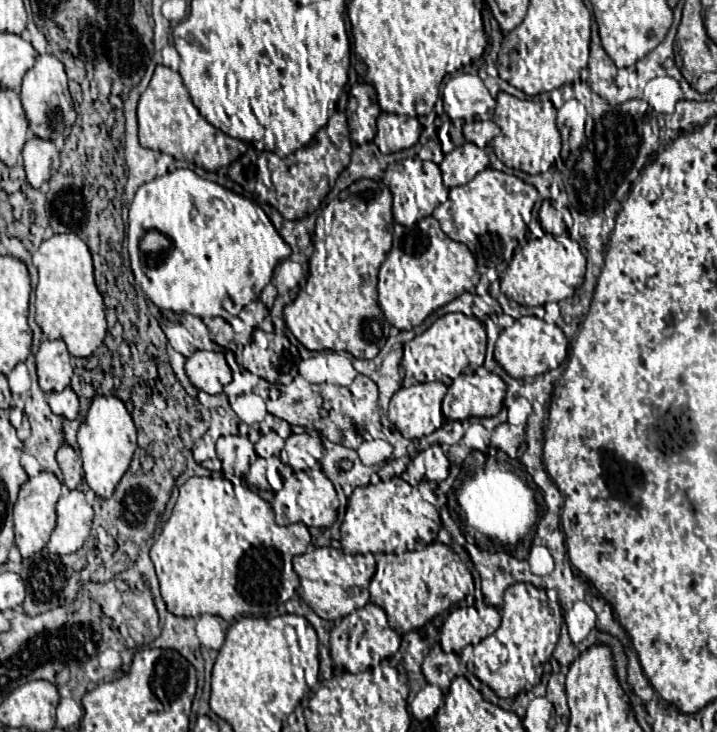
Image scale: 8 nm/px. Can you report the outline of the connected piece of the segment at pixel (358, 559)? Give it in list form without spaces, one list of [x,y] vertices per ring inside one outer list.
[[[331,546],[315,547],[314,552],[306,552],[294,558],[294,570],[300,580],[298,595],[320,618],[338,620],[350,612],[364,608],[370,600],[368,584],[376,570],[376,560],[372,554],[344,554]]]

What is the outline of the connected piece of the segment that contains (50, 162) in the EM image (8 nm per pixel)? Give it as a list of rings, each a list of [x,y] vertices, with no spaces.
[[[38,136],[26,140],[22,156],[28,182],[34,188],[40,188],[40,184],[54,176],[60,166],[60,152],[56,144],[52,140],[38,140]]]

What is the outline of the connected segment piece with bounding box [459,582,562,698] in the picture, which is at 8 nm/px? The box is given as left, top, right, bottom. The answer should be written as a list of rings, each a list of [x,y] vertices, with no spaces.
[[[518,582],[506,590],[500,614],[502,614],[502,624],[498,626],[498,630],[494,634],[486,636],[482,642],[465,647],[459,657],[480,682],[488,684],[496,692],[496,696],[510,698],[520,692],[532,690],[540,682],[542,672],[544,672],[544,664],[548,662],[548,658],[558,642],[558,636],[560,636],[562,612],[556,602],[550,602],[544,589],[536,588],[534,584],[528,584],[528,582]]]

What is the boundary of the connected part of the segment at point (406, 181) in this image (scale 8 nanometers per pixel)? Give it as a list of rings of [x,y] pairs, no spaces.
[[[419,157],[407,158],[390,164],[386,168],[386,174],[384,174],[382,182],[392,190],[392,196],[394,196],[394,206],[392,206],[394,220],[398,224],[402,224],[402,226],[416,224],[418,220],[430,216],[432,210],[438,204],[448,200],[448,190],[442,184],[442,174],[439,166],[436,166],[431,161],[422,161]]]

